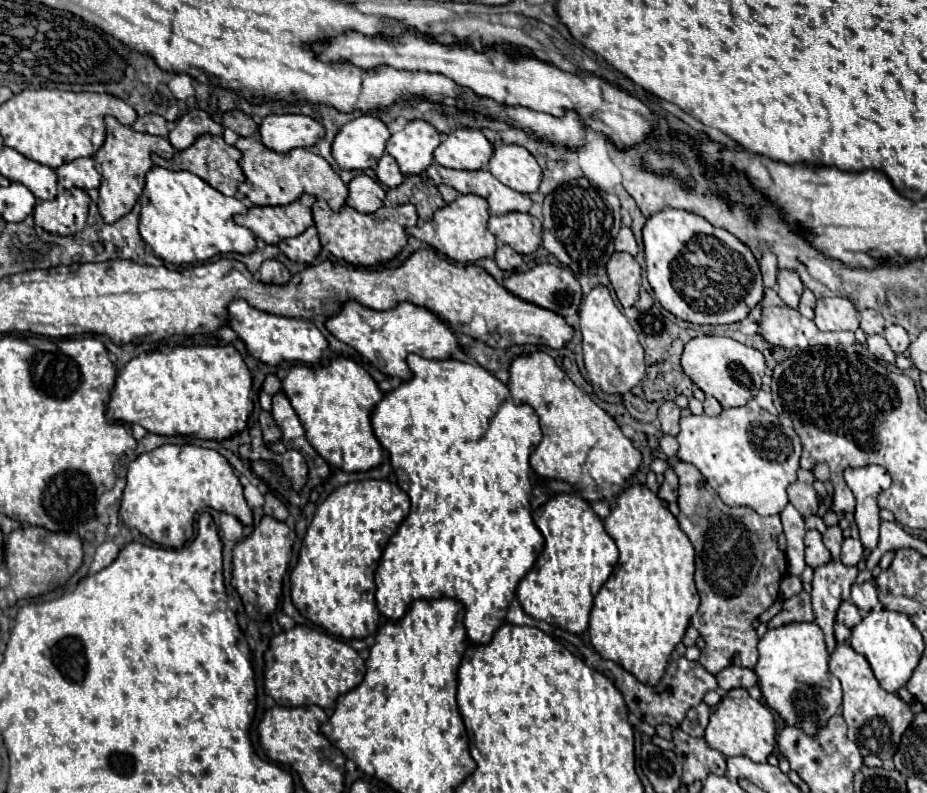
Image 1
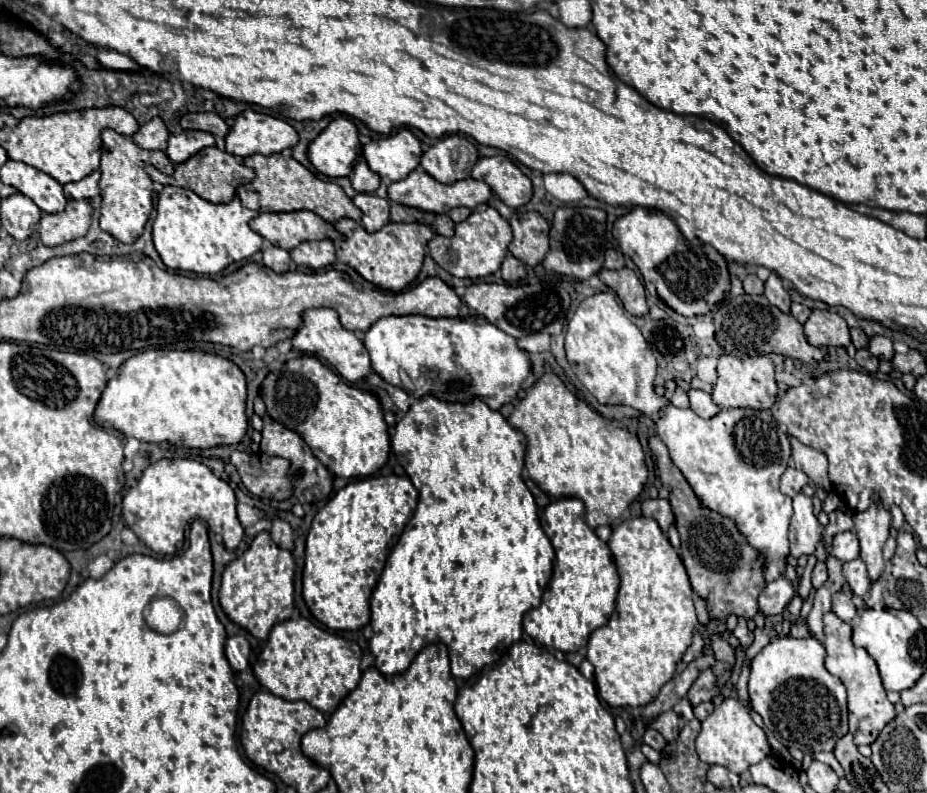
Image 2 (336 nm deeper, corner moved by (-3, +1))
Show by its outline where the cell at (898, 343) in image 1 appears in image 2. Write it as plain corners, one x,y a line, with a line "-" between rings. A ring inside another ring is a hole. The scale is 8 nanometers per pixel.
875,335
871,337
869,341
869,351
873,355
877,355
879,359
893,359
895,351
893,351
893,341
889,337
883,337
883,335

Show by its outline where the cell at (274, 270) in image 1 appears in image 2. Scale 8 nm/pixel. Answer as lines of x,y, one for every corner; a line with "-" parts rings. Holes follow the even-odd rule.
271,247
271,249
263,251
263,263
269,269
273,269
275,273
285,273
285,271
289,271
291,257
289,257
289,251
285,251
281,247

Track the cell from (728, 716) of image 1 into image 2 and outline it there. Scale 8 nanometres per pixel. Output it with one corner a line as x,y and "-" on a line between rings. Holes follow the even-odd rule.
733,697
723,699
723,703
715,707
715,711
701,723
701,733
695,739
695,749
705,763
723,765
737,775
747,771
751,765
763,761
771,753
765,731
751,719
743,703

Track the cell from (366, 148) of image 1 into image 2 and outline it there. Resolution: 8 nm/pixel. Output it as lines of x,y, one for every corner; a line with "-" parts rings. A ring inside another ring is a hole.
337,117
309,145
307,157
319,173
347,177
353,171
353,163
359,161
361,151
363,145
359,143
357,125
349,117

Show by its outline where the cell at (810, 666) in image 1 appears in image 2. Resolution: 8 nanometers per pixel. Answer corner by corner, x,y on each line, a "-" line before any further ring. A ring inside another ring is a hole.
777,637
769,645
765,645
751,663
749,675
749,697
753,701
753,709
761,715
765,727
773,733
773,737
785,745
807,751
833,751
835,743
847,735
847,695
841,679
831,675
825,665
825,647
821,641
807,637

